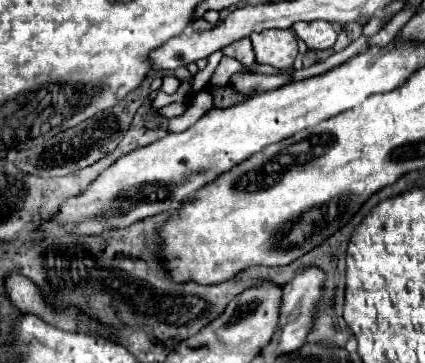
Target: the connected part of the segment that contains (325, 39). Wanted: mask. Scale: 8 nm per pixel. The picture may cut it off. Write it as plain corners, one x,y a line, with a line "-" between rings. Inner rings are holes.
325,20
297,22
297,24
293,24
293,30
309,46
309,50
327,50
337,40
335,26

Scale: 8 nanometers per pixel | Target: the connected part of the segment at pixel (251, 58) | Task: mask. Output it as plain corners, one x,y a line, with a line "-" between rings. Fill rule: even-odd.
241,38
239,42
233,42
229,46
225,46
221,50
225,56
233,56
237,58
239,62
243,62
245,66
251,66
255,62
255,54
253,54
253,48
251,48
251,40
249,38

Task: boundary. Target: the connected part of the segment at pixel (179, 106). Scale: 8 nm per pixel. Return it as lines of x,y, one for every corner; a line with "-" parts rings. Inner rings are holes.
173,102
169,105
159,109
159,113
163,114
166,118
174,118
181,115
186,110
187,105
185,103

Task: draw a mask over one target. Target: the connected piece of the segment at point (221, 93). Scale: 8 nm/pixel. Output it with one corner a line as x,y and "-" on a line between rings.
223,86
223,88
209,88
213,98
215,98
215,108
227,108
233,106
237,102
243,102
243,98
231,90
231,86

